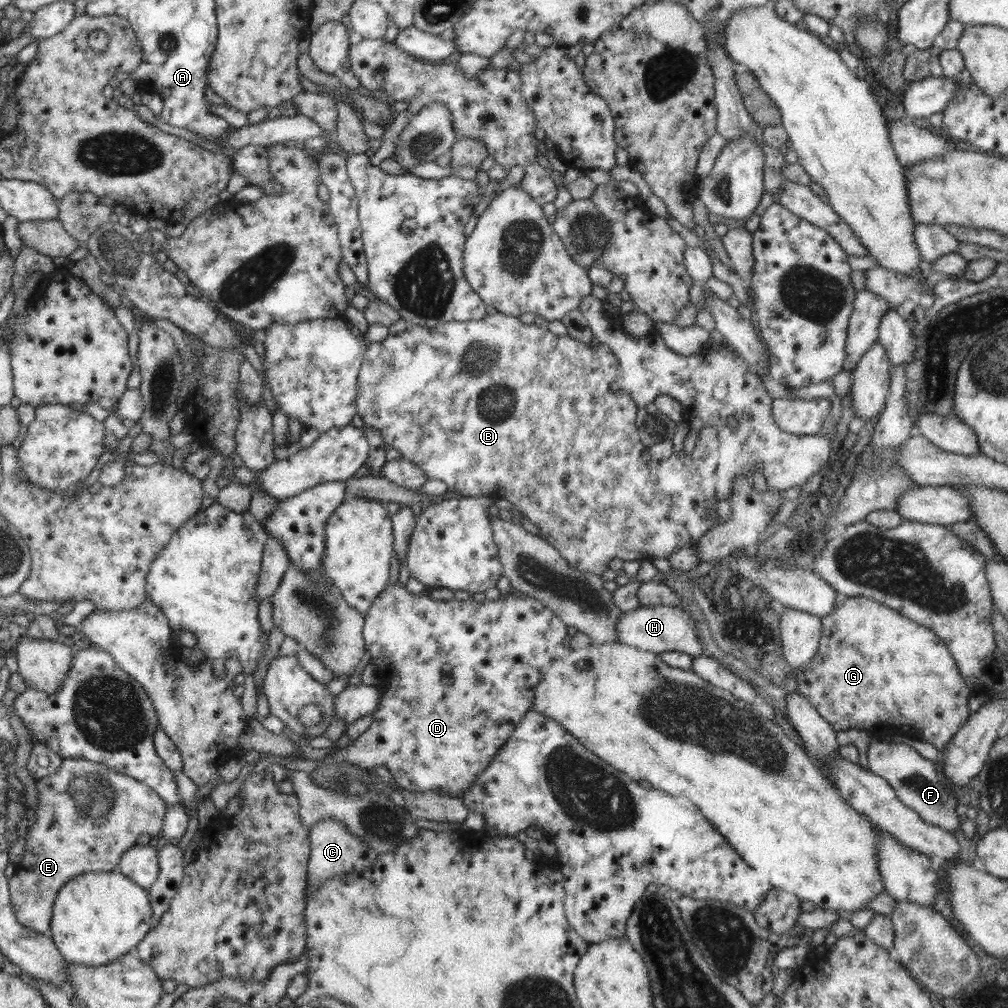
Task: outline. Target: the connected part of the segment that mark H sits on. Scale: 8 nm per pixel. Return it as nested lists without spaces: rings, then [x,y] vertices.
[[[640,605],[636,610],[623,612],[617,619],[618,643],[651,653],[676,651],[689,654],[691,657],[702,655],[702,647],[696,635],[696,623],[690,613],[680,606]]]

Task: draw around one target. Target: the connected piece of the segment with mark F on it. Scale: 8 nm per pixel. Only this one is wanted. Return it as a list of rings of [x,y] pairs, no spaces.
[[[877,739],[869,744],[867,758],[868,769],[888,782],[900,802],[915,810],[922,820],[952,834],[962,831],[960,819],[967,814],[957,810],[956,788],[945,780],[945,776],[938,774],[935,762],[925,759],[912,746],[900,741],[886,743]]]

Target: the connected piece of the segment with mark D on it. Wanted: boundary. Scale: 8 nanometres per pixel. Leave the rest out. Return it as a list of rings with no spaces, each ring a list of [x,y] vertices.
[[[394,582],[384,589],[367,610],[363,627],[363,639],[366,650],[370,652],[370,662],[376,669],[383,669],[382,678],[386,680],[386,687],[379,700],[378,708],[373,713],[372,724],[356,740],[344,748],[335,748],[332,753],[336,762],[348,762],[371,771],[374,766],[382,766],[392,773],[394,780],[403,789],[409,791],[434,791],[446,794],[448,797],[460,797],[466,789],[471,789],[478,775],[481,775],[490,760],[496,756],[498,749],[510,738],[513,730],[518,726],[522,717],[533,708],[533,687],[538,684],[539,678],[549,669],[549,666],[564,658],[570,651],[568,628],[558,615],[554,614],[543,602],[537,598],[519,595],[515,592],[503,594],[497,600],[485,599],[477,602],[473,598],[467,600],[435,600],[425,594],[412,594],[404,585]]]

